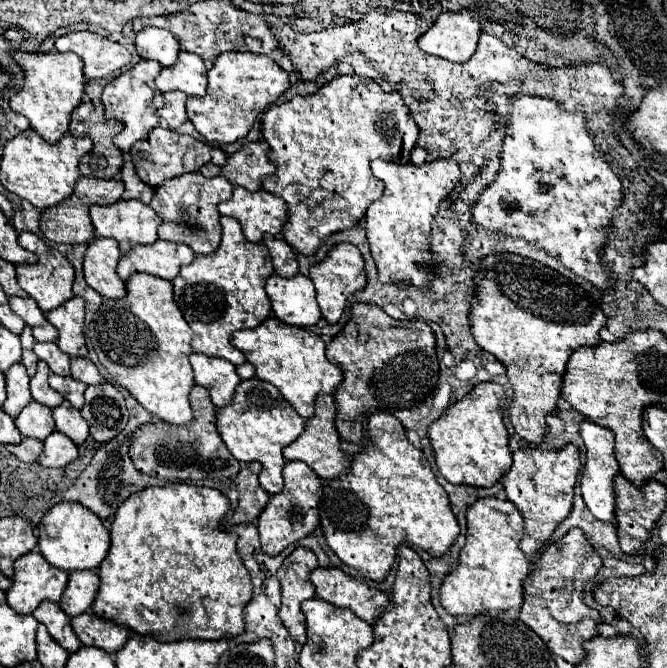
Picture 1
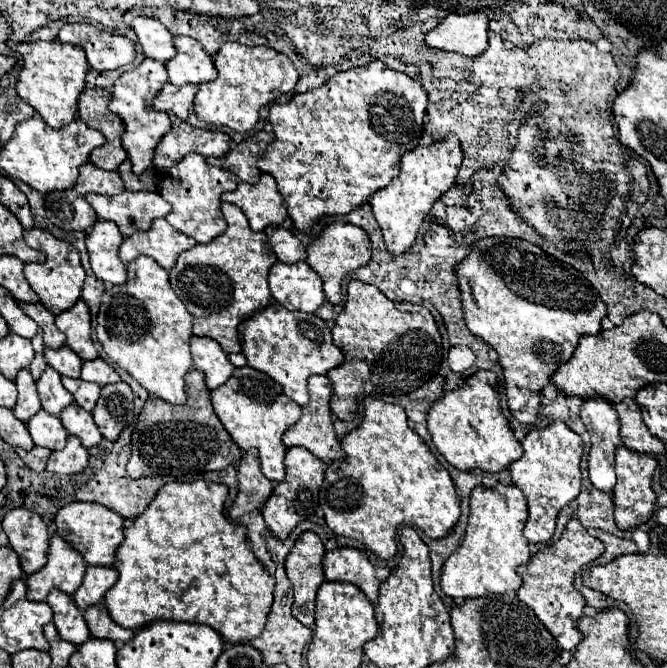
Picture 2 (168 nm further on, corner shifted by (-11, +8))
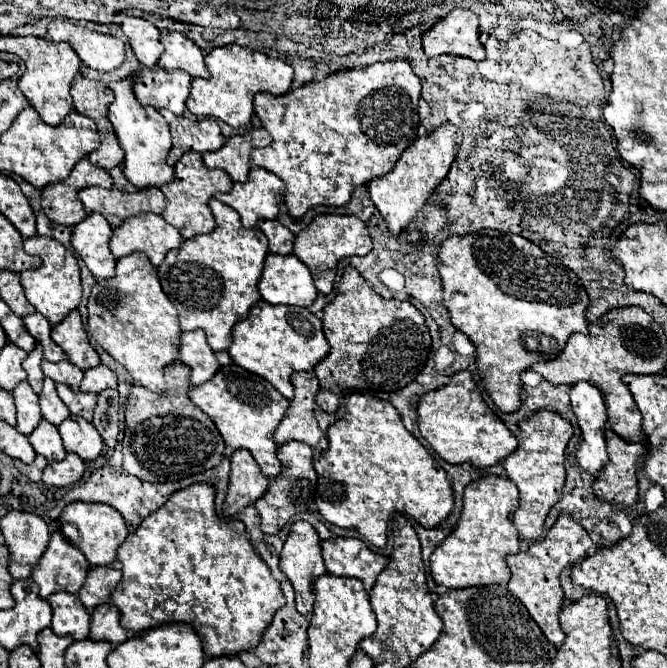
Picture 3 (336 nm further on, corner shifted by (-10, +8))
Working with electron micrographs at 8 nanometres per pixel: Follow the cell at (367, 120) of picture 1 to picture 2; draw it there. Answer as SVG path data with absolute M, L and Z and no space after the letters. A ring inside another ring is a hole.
M379 60L337 72L321 88L305 94L293 94L283 104L275 102L269 106L269 122L273 126L275 140L259 160L259 170L277 180L277 188L287 202L287 212L295 228L309 234L319 218L357 210L377 190L385 188L399 176L399 158L407 150L413 150L423 134L425 108L427 94L421 84L403 72L387 68Z

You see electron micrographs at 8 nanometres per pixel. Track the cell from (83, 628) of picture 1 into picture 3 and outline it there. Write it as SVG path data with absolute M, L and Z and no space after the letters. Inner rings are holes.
M106 602L94 608L88 638L96 642L104 640L104 642L110 642L112 646L122 644L126 640L126 630L120 626L120 610L112 602Z

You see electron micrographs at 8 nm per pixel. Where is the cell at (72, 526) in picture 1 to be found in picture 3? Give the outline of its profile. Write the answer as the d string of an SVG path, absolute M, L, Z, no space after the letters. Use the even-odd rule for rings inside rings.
M72 502L64 508L60 522L74 524L80 532L78 548L84 552L88 562L92 566L110 566L116 560L116 550L118 546L126 540L128 536L128 524L124 522L122 514L116 508L110 508L108 504L100 502Z

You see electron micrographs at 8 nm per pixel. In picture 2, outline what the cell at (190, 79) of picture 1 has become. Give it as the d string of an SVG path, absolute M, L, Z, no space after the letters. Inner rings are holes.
M177 36L175 48L177 48L177 56L167 62L171 84L175 86L203 84L217 78L213 58L205 52L205 48L195 38Z

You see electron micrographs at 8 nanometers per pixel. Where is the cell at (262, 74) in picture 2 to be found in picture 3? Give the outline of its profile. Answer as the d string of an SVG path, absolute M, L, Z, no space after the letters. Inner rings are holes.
M228 44L210 50L206 54L206 68L210 72L210 78L192 80L186 108L198 118L218 118L238 130L250 126L250 118L254 114L252 98L256 92L286 94L294 78L294 70L286 62L278 58L268 58L262 52L256 52L252 48L242 48L238 44Z

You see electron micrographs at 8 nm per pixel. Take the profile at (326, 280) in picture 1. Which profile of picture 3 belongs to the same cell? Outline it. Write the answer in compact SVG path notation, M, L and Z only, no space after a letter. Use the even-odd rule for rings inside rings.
M320 214L316 216L294 240L294 254L310 268L314 286L322 294L332 292L336 266L346 256L366 256L372 250L372 238L366 224L356 216L338 216L338 214Z

